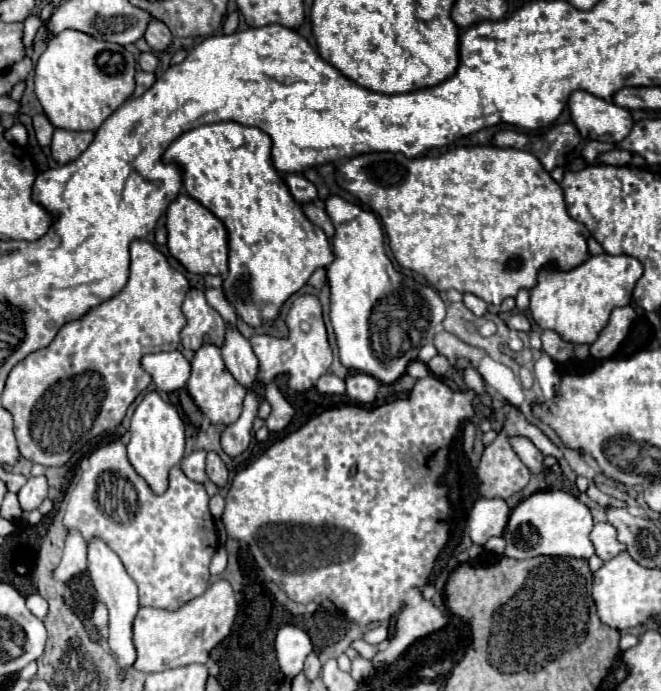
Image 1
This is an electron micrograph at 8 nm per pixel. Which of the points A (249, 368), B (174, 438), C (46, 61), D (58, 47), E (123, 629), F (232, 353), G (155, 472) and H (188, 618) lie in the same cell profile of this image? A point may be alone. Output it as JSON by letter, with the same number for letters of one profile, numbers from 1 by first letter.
{"A":1,"B":2,"C":3,"D":3,"E":4,"F":1,"G":2,"H":5}

